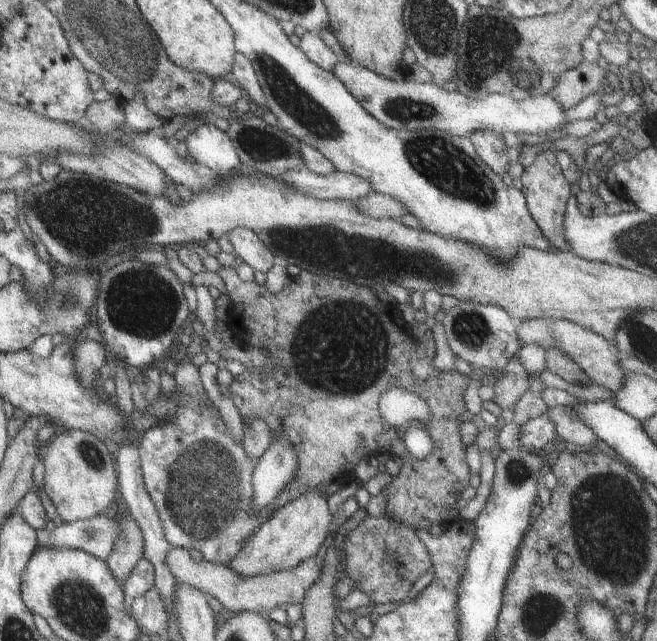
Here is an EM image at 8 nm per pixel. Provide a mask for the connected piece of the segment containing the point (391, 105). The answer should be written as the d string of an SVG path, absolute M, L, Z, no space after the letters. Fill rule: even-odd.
M338 61L334 64L332 72L368 114L392 129L409 131L436 129L454 136L464 136L476 130L492 130L498 134L528 132L544 136L554 130L562 130L567 124L564 119L565 109L548 93L524 100L512 100L502 94L486 94L482 98L470 98L457 90L448 92L441 84L434 82L392 80L350 61Z

